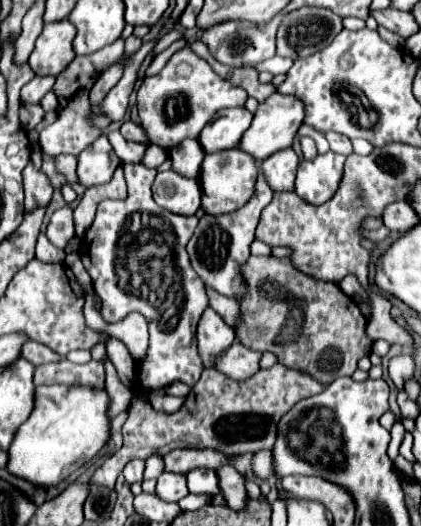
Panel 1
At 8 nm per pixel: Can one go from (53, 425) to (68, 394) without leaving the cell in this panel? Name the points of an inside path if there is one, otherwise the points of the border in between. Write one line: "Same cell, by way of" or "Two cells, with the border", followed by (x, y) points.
Same cell, by way of (72, 413)

